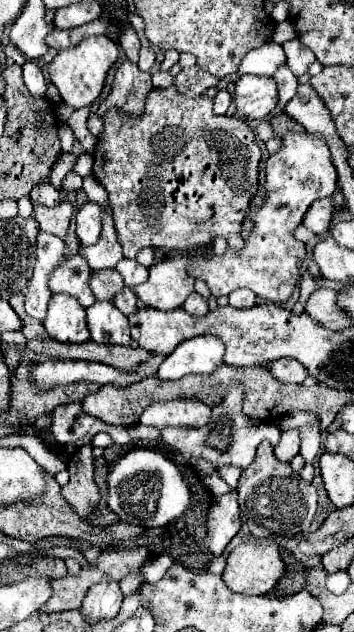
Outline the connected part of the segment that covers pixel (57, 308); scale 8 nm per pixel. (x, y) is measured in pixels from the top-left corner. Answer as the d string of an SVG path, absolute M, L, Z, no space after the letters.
M54 294L48 306L44 328L52 340L58 342L88 342L86 310L70 294Z

